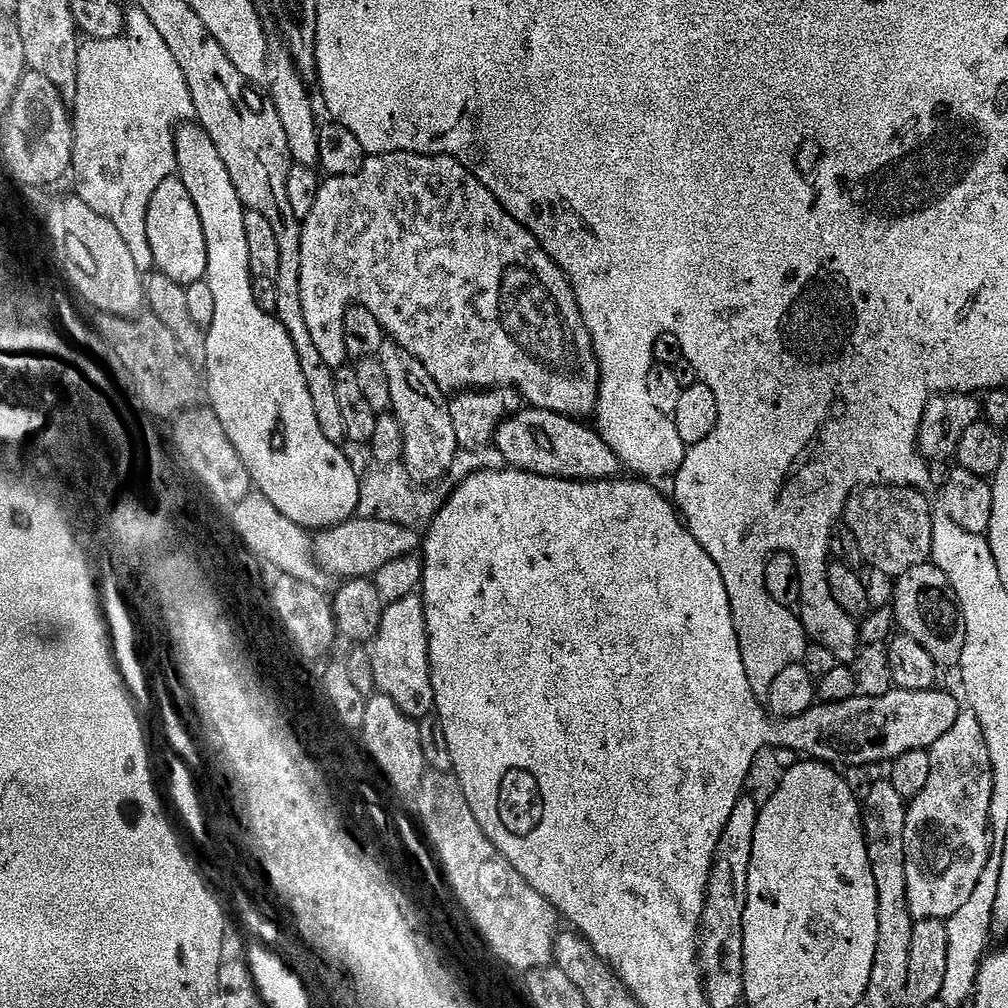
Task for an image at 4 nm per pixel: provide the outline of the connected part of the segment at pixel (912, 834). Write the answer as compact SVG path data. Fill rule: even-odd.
M970 710L961 711L954 726L934 742L928 757L930 782L908 804L904 835L906 894L913 921L947 922L974 894L990 851L988 815L994 782L990 750L976 715Z

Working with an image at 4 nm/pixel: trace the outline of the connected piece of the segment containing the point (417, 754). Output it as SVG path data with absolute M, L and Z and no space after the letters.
M375 693L367 699L365 718L360 731L361 739L369 745L376 759L372 761L379 769L392 793L411 797L426 775L427 764L420 744L418 722L398 711L397 706L385 695Z

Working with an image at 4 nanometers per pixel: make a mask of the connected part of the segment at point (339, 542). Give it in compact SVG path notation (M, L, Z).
M353 518L334 528L323 529L315 537L314 547L315 562L329 577L358 580L372 578L382 566L396 558L413 555L418 548L418 536L416 532L400 531L400 528L389 527L372 519Z

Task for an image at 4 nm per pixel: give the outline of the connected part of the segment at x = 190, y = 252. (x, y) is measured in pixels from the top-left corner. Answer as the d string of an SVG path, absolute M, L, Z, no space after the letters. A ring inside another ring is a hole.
M170 178L154 190L146 214L146 238L155 271L166 274L174 282L190 285L204 279L206 274L206 238L202 234L198 210L179 178Z

